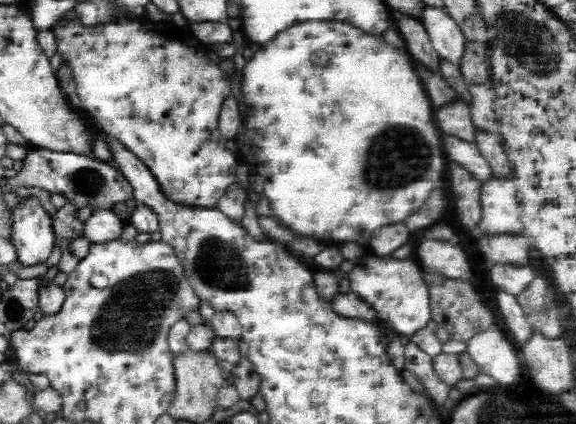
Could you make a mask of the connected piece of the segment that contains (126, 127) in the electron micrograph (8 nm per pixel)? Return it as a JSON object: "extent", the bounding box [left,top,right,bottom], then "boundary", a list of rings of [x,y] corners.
{"extent":[50,18,239,208],"boundary":[[[60,18],[51,27],[50,31],[56,38],[56,46],[58,54],[63,61],[70,66],[72,70],[74,81],[76,84],[76,93],[78,99],[82,100],[83,108],[91,115],[96,124],[106,132],[106,135],[112,136],[118,140],[122,145],[129,149],[142,163],[148,166],[148,169],[154,174],[158,185],[161,186],[162,193],[169,197],[170,201],[176,201],[178,205],[197,206],[198,208],[214,208],[218,206],[220,197],[224,195],[226,188],[236,181],[239,163],[236,160],[236,155],[232,150],[230,142],[222,135],[218,129],[219,114],[224,104],[224,99],[230,97],[230,80],[224,75],[220,66],[212,64],[208,58],[208,45],[200,43],[195,37],[188,33],[189,27],[178,27],[170,25],[168,29],[160,29],[151,23],[148,19],[139,18],[129,20],[128,18],[120,18],[106,22],[105,24],[98,24],[95,26],[84,26],[84,24],[76,20],[65,21]]]}

